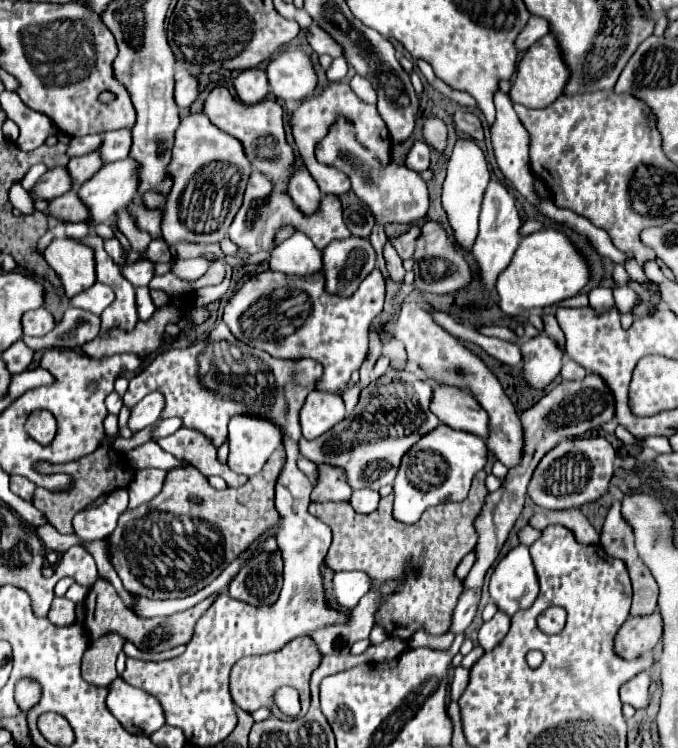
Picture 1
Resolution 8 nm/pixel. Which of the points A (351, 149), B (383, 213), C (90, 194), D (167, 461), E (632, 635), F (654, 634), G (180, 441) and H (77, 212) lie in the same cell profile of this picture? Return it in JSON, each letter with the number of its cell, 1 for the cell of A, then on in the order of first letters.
{"A":1,"B":1,"C":2,"D":3,"E":4,"F":4,"G":5,"H":6}

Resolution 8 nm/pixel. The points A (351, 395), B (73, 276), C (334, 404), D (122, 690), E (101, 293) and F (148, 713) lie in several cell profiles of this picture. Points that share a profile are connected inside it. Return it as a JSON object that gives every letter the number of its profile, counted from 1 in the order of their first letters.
{"A":1,"B":2,"C":3,"D":4,"E":5,"F":4}

